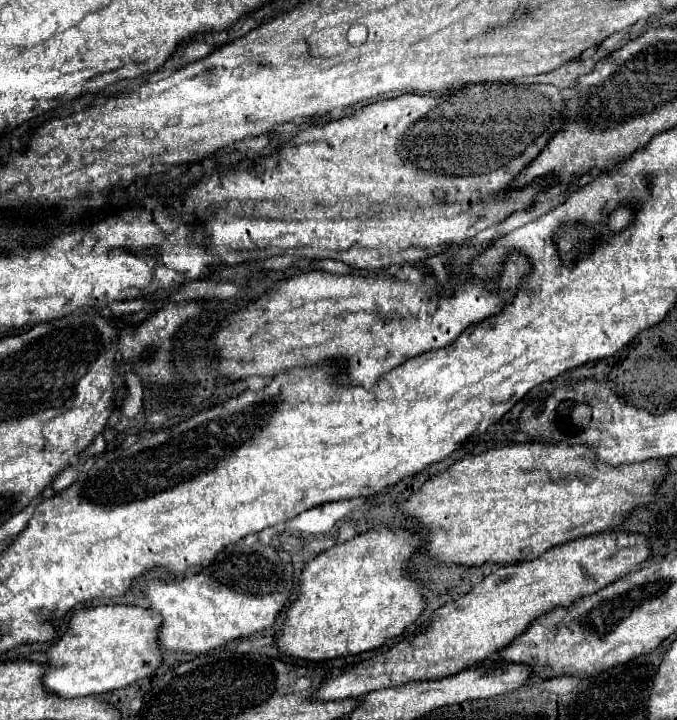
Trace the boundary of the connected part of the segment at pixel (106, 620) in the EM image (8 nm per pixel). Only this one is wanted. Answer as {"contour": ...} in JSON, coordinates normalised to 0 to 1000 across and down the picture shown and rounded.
{"contour":[[[145,842],[127,847],[108,849],[95,883],[86,894],[71,900],[71,931],[65,936],[65,953],[92,969],[112,967],[148,967],[174,956],[183,956],[201,944],[219,942],[239,922],[239,903],[233,894],[233,867],[239,867],[239,856],[233,850],[207,844],[207,842]]]}

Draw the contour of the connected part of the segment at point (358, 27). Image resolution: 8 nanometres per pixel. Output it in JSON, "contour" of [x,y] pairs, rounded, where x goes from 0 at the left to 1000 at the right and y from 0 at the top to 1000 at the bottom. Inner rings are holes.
{"contour":[[[520,33],[517,42],[511,44],[511,53],[514,53],[514,58],[523,61],[523,64],[538,61],[538,58],[544,56],[544,39],[541,39],[541,33]]]}

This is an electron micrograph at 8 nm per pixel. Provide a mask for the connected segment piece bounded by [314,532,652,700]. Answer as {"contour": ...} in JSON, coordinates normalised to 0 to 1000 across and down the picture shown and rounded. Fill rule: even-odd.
{"contour":[[[886,739],[877,744],[863,744],[863,747],[818,758],[792,778],[759,781],[759,783],[742,786],[733,794],[727,794],[724,800],[718,800],[715,808],[709,808],[694,825],[644,847],[635,858],[638,864],[632,864],[632,869],[620,872],[614,878],[614,883],[594,889],[591,894],[576,900],[570,908],[558,908],[547,917],[526,922],[517,933],[508,933],[508,936],[499,936],[499,939],[482,944],[473,953],[473,958],[464,964],[464,969],[470,969],[470,972],[532,969],[532,967],[561,958],[561,956],[585,956],[585,953],[603,950],[609,944],[644,944],[644,942],[674,936],[685,928],[703,925],[712,917],[724,914],[730,906],[739,906],[742,900],[747,900],[747,894],[753,894],[753,889],[759,889],[759,883],[768,883],[771,878],[777,878],[777,872],[783,869],[783,861],[789,861],[789,856],[801,856],[801,850],[812,850],[812,844],[827,844],[827,842],[836,844],[836,839],[848,839],[848,833],[857,833],[860,828],[871,828],[883,819],[889,819],[892,814],[925,800],[928,794],[942,792],[945,783],[960,775],[960,769],[963,767],[960,767],[960,756],[957,756],[954,744],[948,744],[942,739],[928,739],[928,742],[925,739]]]}

